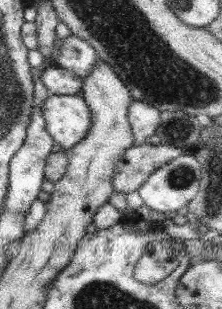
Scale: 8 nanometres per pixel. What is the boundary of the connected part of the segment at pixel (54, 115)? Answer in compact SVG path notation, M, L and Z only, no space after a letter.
M81 94L48 96L43 116L47 133L65 152L81 143L91 126L91 110Z

